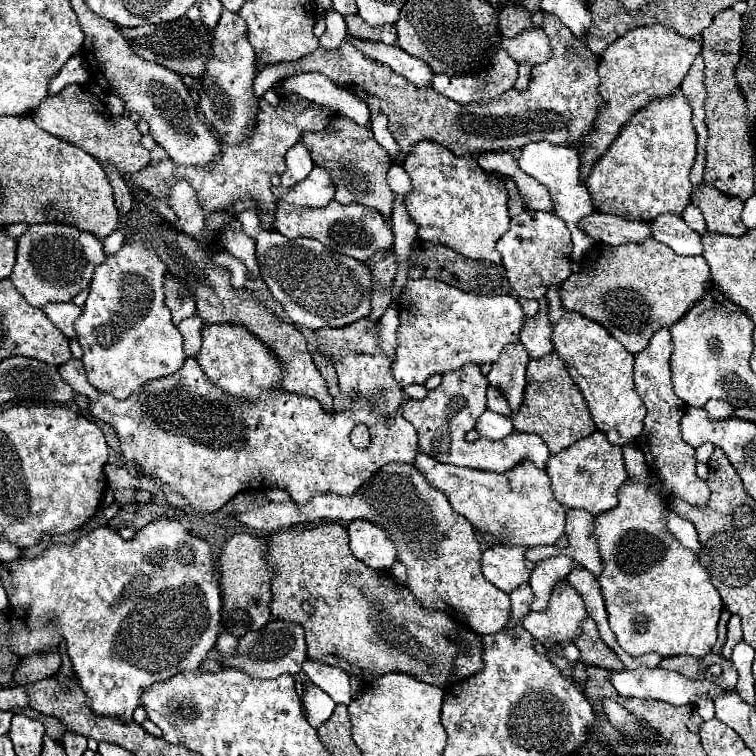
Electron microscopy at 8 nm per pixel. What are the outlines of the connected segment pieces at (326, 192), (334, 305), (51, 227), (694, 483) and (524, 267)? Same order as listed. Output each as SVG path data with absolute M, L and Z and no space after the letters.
M313 166L311 174L289 188L285 200L299 208L323 208L335 196L335 186L329 172L321 166Z
M245 210L239 216L243 230L257 242L257 262L261 276L273 298L283 306L293 324L309 330L339 328L353 324L371 312L371 272L363 262L349 256L331 252L327 246L313 238L283 240L277 230L259 228L259 216L255 210Z
M33 224L27 228L23 236L17 238L17 262L13 266L13 272L9 280L15 284L15 288L25 296L25 300L35 306L43 308L49 302L71 302L81 290L89 288L89 282L93 278L95 268L105 260L103 244L89 232L83 232L69 224Z
M661 328L659 332L653 334L647 348L643 352L635 354L635 376L633 376L635 378L635 388L637 388L637 394L641 396L645 408L647 408L645 428L643 428L643 436L647 440L647 444L641 444L641 450L645 454L649 470L663 480L665 488L675 498L681 498L681 500L685 500L689 504L695 504L695 506L703 506L709 500L709 488L695 474L695 464L697 464L695 448L689 446L681 438L679 420L683 418L687 406L673 392L671 370L669 370L671 352L673 352L671 334L669 334L667 328Z
M525 210L511 218L507 234L497 242L497 250L503 256L511 294L517 298L543 298L549 286L561 284L571 274L571 232L565 222L551 212Z

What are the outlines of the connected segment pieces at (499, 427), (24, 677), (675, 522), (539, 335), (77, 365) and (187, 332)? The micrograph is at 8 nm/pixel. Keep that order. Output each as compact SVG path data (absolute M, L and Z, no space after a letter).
M485 410L475 430L479 432L479 436L485 436L489 440L501 440L513 432L513 420L511 416L499 416L491 410Z
M47 650L47 652L37 652L27 658L23 658L19 670L15 672L15 682L27 684L27 682L37 682L43 678L49 678L57 674L61 668L61 654L59 650Z
M667 504L667 518L665 518L665 522L667 522L667 528L669 528L669 532L677 538L677 542L679 544L683 544L685 548L689 548L691 552L699 552L699 548L701 548L701 544L699 544L699 540L697 540L697 532L695 532L695 526L689 522L689 520L685 520L685 518L681 518L681 516L673 516L675 512L671 510L671 506Z
M541 304L537 316L525 320L519 340L531 358L543 358L545 354L553 352L551 334L553 334L553 324L547 318L547 304Z
M71 358L63 366L59 366L59 372L67 384L71 384L78 394L88 397L90 400L97 400L101 395L97 389L87 381L87 376L81 360Z
M191 316L191 318L185 318L177 328L183 334L183 350L185 350L185 354L195 356L199 352L199 348L201 348L203 320L199 316Z

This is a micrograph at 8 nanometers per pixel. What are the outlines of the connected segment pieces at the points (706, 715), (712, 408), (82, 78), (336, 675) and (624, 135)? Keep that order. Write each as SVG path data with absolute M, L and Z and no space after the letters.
M700 699L697 703L697 712L704 721L713 719L715 717L715 708L712 699Z
M709 400L705 404L705 410L711 418L717 418L717 420L723 420L723 418L729 418L733 414L733 406L725 400Z
M75 54L67 60L67 64L59 70L59 74L55 78L51 78L49 84L49 94L57 94L61 88L65 88L67 84L85 84L89 80L89 72L87 72L87 62L83 60L81 54Z
M307 658L303 664L303 672L313 684L317 684L323 692L327 692L337 704L349 704L353 700L349 676L341 668Z
M677 90L677 94L651 100L623 124L605 156L595 162L587 180L595 210L639 222L651 222L659 214L681 214L693 190L689 172L695 160L695 144L697 134L685 94Z

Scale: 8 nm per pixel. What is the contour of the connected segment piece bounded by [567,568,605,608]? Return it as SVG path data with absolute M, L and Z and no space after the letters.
M575 568L569 572L567 582L579 592L585 602L585 608L605 608L597 578L591 572L587 572L585 568Z

